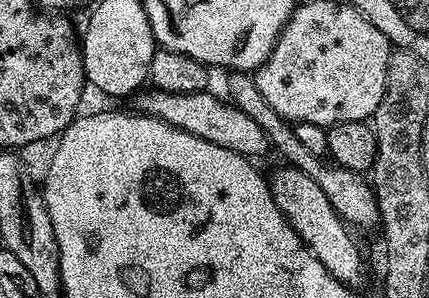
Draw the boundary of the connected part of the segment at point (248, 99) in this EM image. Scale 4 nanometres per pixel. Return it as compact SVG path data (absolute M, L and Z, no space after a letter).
M231 73L226 77L228 78L228 93L226 92L226 94L229 96L230 102L234 103L237 109L241 109L241 113L246 113L247 116L253 117L253 121L257 121L257 125L261 125L261 129L265 129L272 148L276 152L279 150L287 158L284 160L290 166L309 173L309 177L313 177L313 181L317 181L317 185L321 185L321 190L325 192L325 197L329 197L329 205L333 205L333 209L337 209L337 213L342 217L344 223L352 228L378 228L380 226L381 218L379 216L375 189L371 186L366 174L339 167L336 163L328 161L324 156L315 155L311 152L297 138L294 126L288 123L286 119L282 119L277 113L277 109L273 109L269 105L269 101L265 101L265 97L261 97L261 89L257 89L255 80L250 74Z

